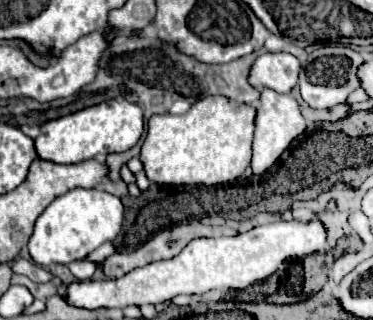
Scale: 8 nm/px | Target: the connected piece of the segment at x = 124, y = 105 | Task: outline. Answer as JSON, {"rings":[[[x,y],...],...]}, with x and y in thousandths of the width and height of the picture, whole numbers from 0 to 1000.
{"rings":[[[332,309],[279,316],[252,334],[231,334],[193,359],[123,378],[107,397],[107,422],[97,428],[97,478],[118,503],[193,516],[231,497],[252,497],[257,484],[322,478],[359,459],[381,422],[386,378],[381,378],[381,334],[343,322]]]}

